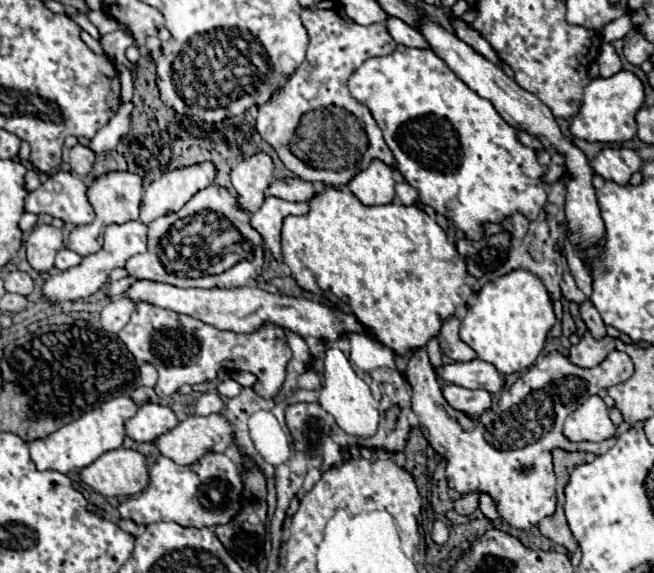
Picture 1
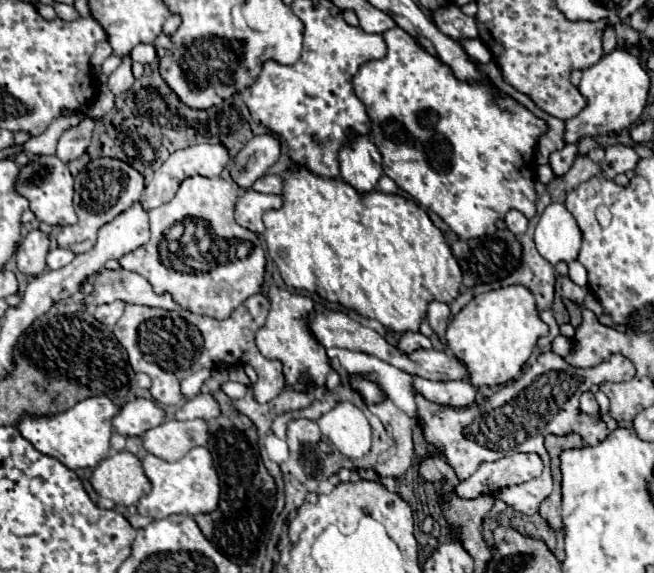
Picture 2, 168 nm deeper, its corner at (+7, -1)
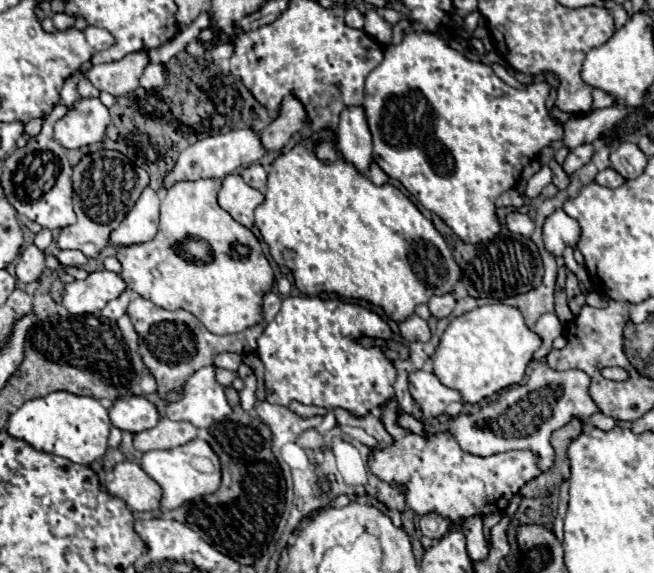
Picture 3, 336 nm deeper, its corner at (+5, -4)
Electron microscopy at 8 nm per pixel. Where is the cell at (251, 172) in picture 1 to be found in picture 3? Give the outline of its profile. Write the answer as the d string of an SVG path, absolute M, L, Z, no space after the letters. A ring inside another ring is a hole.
M286 96L280 104L278 116L260 134L264 140L264 148L268 148L270 152L282 150L290 136L300 132L306 124L308 116L304 104L296 96Z

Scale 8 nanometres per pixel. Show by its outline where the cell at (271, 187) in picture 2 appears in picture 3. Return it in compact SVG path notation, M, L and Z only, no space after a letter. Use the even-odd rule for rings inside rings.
M252 164L248 168L242 168L240 170L240 176L244 178L244 182L260 192L264 192L264 180L266 180L266 170L260 166L260 164Z

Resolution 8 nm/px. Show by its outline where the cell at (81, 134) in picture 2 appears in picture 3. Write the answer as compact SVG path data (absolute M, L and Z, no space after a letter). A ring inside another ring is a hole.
M78 98L70 110L66 112L64 118L60 118L54 124L54 138L64 146L64 148L82 148L94 142L100 142L104 136L106 126L110 124L110 114L108 108L100 102L100 98Z

